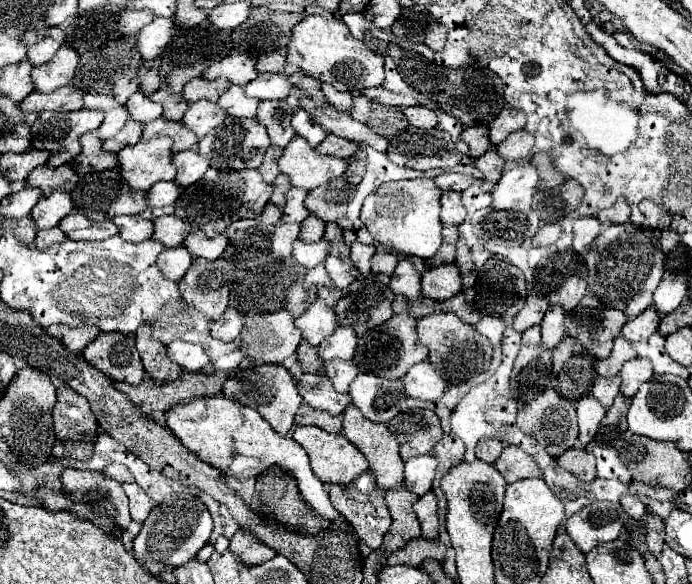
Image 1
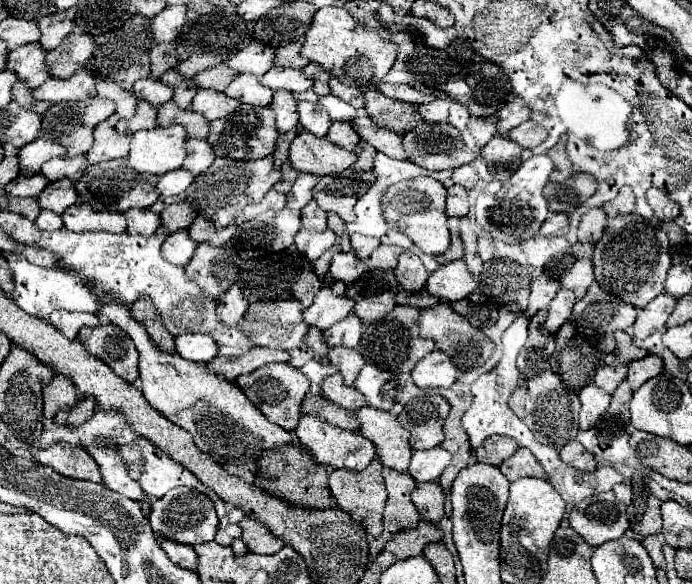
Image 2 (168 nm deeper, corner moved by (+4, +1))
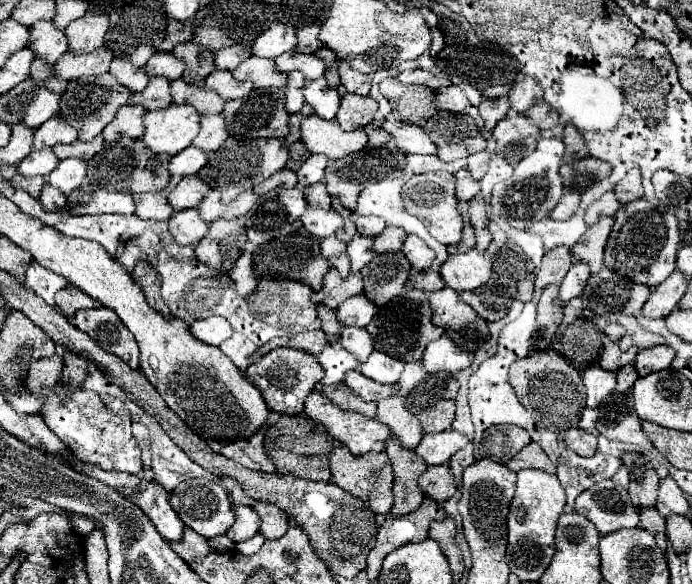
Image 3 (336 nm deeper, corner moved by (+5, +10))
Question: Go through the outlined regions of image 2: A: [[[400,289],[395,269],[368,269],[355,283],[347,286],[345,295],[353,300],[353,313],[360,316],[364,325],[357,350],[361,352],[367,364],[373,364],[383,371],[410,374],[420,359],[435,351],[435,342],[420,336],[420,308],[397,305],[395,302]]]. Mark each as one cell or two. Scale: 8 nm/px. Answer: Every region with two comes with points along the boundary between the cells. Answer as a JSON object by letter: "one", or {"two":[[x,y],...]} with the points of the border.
{"A":{"two":[[396,303],[380,319],[364,325]]}}

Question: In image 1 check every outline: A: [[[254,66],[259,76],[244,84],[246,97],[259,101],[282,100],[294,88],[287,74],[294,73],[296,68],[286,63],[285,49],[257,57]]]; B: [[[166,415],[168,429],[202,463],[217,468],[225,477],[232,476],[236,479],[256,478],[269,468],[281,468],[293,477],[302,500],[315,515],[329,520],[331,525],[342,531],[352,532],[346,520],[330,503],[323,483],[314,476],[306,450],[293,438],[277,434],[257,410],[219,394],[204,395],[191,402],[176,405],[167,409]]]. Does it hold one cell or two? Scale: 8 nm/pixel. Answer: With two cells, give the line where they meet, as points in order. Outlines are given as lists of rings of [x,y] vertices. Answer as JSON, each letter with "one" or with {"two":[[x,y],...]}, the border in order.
{"A":{"two":[[259,73],[284,72],[286,74]]},"B":"one"}

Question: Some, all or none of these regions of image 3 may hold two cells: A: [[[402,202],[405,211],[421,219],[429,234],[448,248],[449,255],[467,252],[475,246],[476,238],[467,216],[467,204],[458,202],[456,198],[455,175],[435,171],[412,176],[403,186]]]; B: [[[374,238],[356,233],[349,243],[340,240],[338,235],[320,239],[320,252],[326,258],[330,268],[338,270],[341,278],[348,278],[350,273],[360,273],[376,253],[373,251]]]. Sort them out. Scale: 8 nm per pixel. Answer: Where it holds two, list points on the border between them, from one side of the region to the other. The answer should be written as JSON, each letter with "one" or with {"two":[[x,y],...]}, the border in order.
{"A":{"two":[[458,202],[456,209],[462,220],[461,235],[456,243],[447,247]]},"B":{"two":[[347,243],[345,255],[349,261],[350,272]]}}

